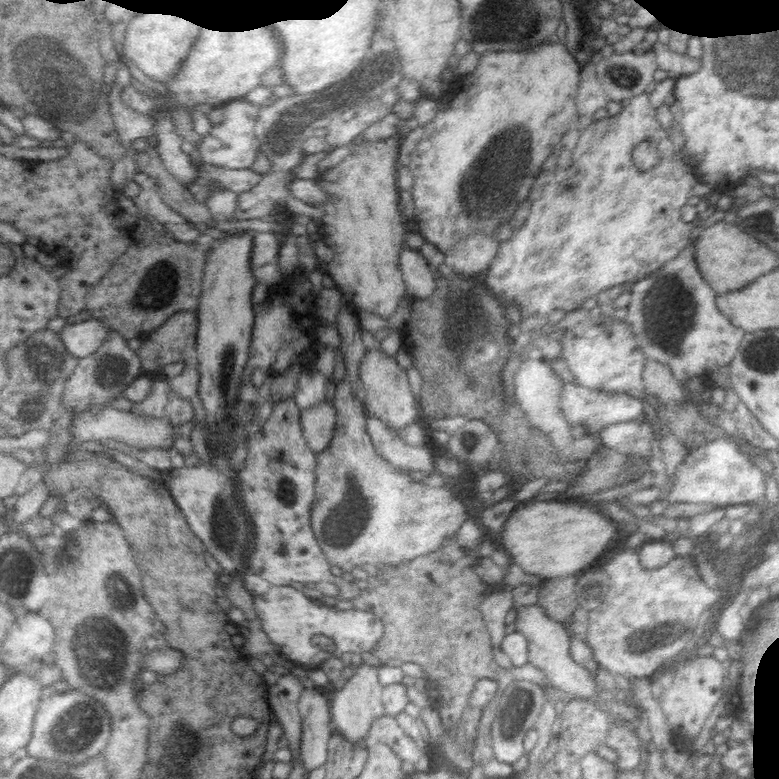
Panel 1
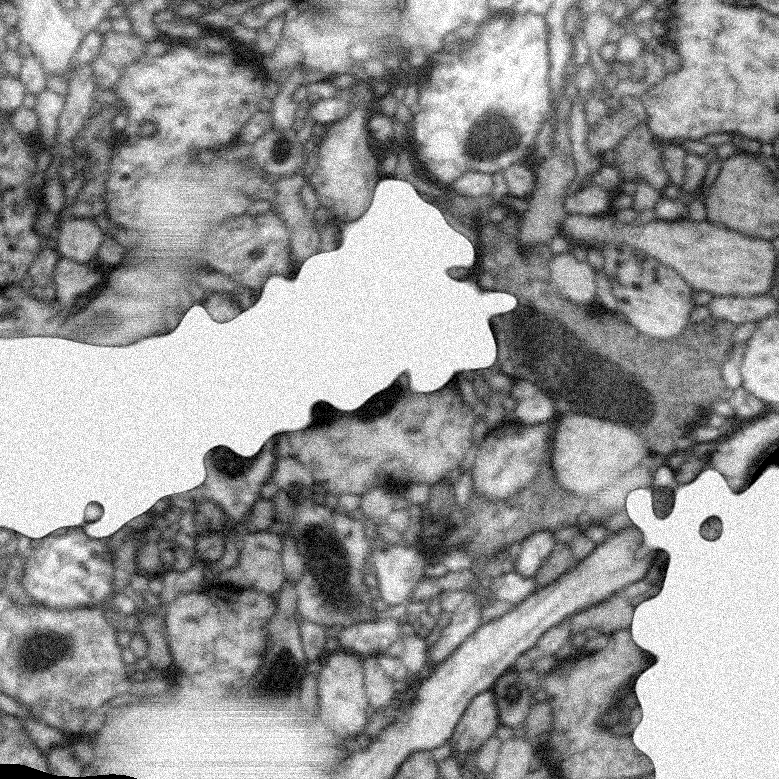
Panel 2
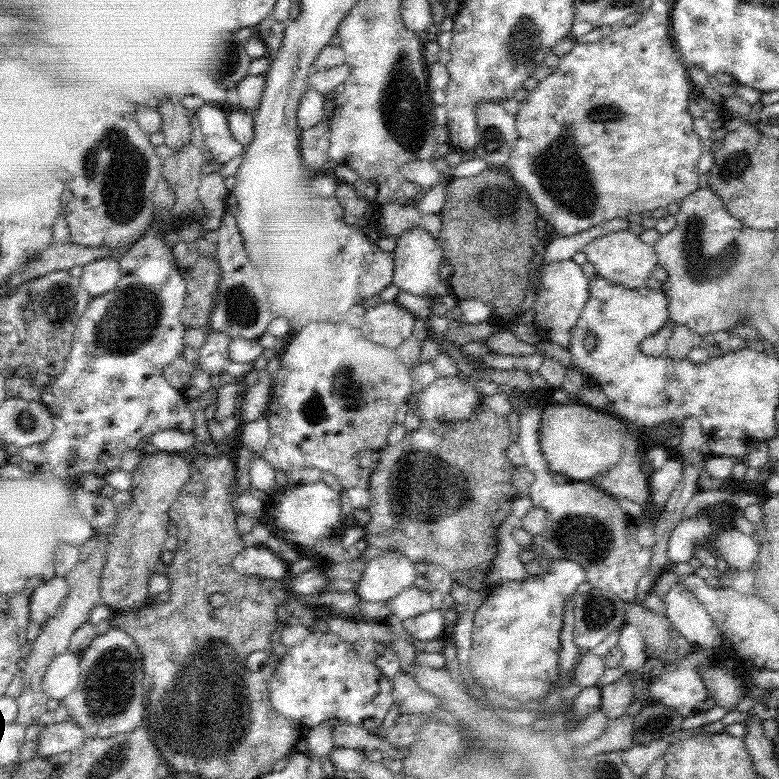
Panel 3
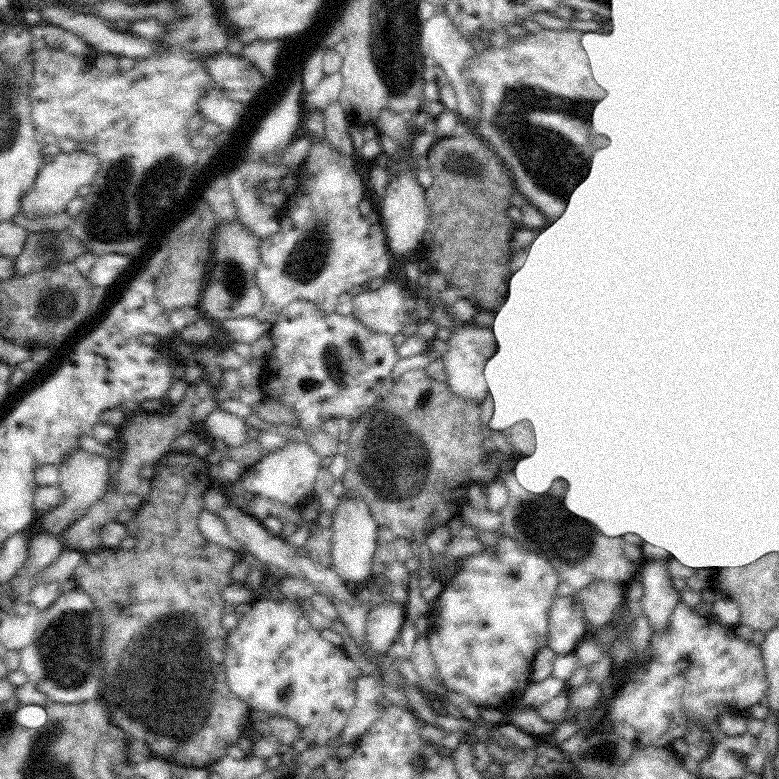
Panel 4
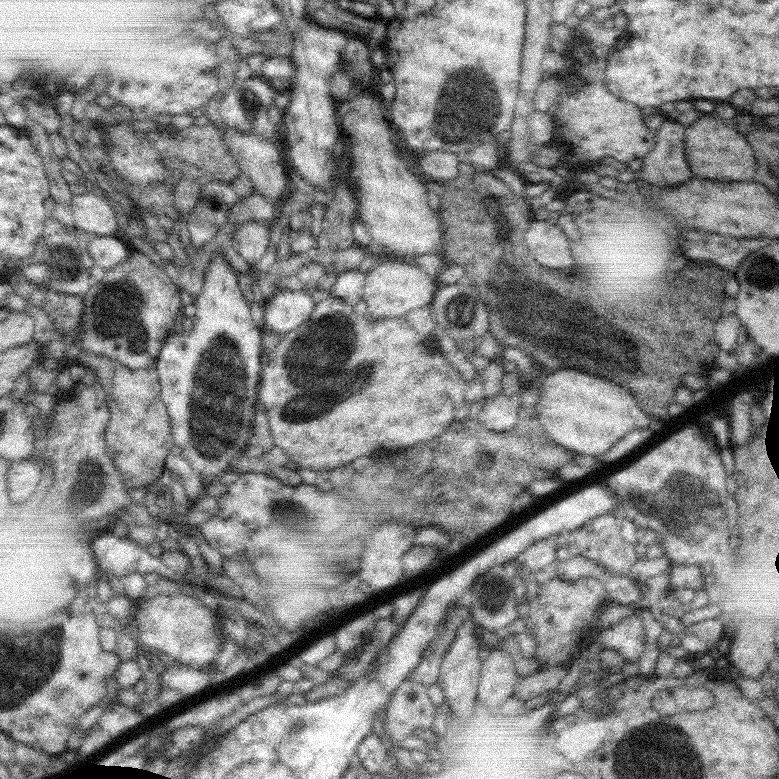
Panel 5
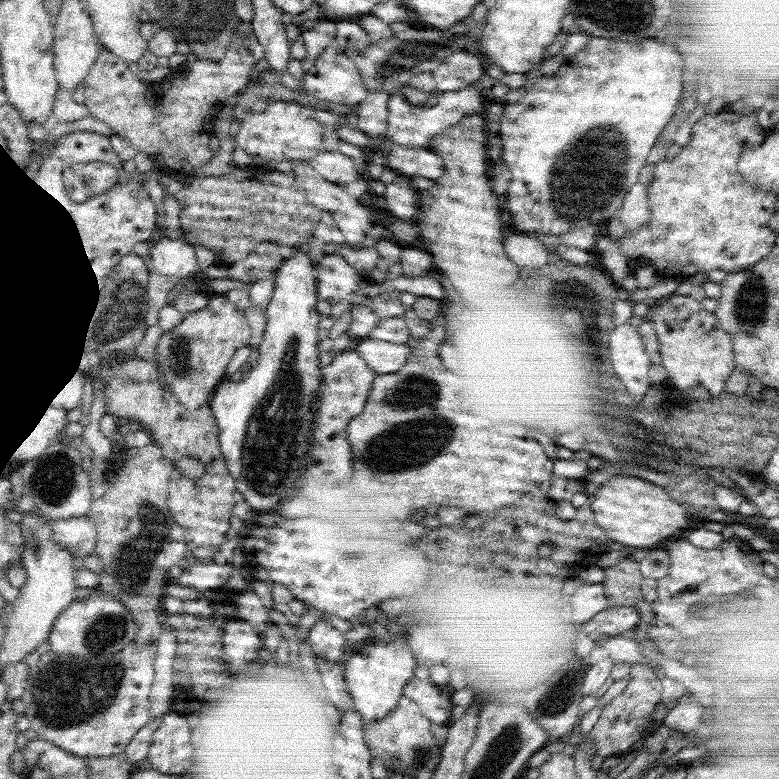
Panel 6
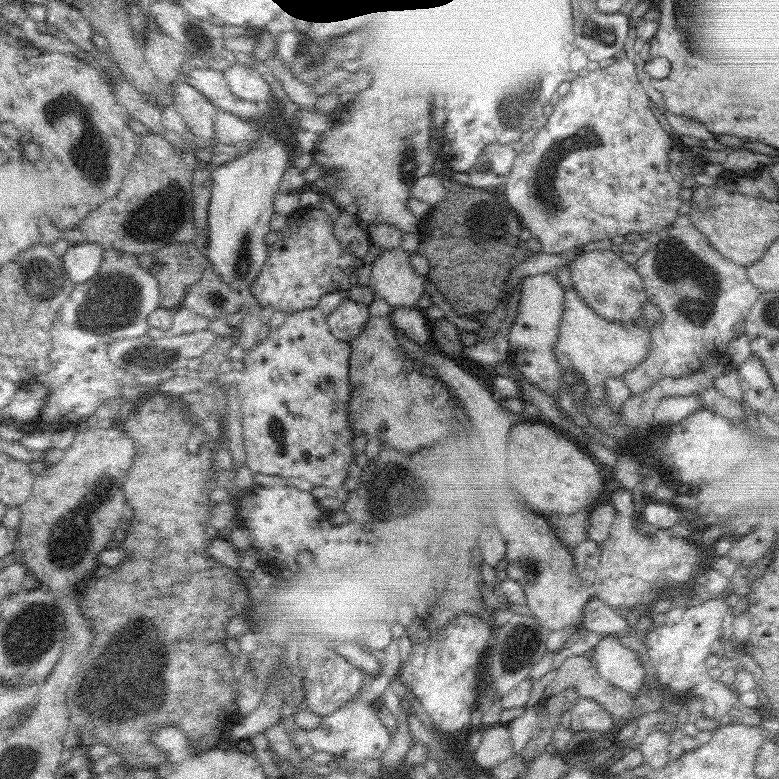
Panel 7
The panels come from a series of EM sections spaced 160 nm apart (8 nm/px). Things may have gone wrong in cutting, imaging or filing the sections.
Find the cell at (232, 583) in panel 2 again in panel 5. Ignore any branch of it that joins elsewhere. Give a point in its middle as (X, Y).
(244, 573)

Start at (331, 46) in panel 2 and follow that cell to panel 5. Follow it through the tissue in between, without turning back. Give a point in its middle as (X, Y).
(247, 10)

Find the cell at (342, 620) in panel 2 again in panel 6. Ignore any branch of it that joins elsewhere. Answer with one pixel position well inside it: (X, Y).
(330, 570)

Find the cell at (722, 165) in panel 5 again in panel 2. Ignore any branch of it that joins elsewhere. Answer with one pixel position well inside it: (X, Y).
(746, 197)

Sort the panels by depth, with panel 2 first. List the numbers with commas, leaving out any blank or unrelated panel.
2, 5, 6, 1, 7, 3, 4

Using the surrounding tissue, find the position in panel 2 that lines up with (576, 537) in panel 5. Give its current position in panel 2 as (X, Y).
(583, 615)

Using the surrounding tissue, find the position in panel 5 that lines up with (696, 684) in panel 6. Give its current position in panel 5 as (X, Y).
(629, 591)

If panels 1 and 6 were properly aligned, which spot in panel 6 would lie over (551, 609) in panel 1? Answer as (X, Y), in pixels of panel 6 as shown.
(619, 571)

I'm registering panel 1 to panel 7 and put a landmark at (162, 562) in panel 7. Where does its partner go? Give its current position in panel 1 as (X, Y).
(190, 657)

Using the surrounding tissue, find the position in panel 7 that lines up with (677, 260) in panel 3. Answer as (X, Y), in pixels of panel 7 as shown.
(651, 288)

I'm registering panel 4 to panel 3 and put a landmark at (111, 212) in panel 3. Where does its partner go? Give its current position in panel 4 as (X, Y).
(139, 210)

